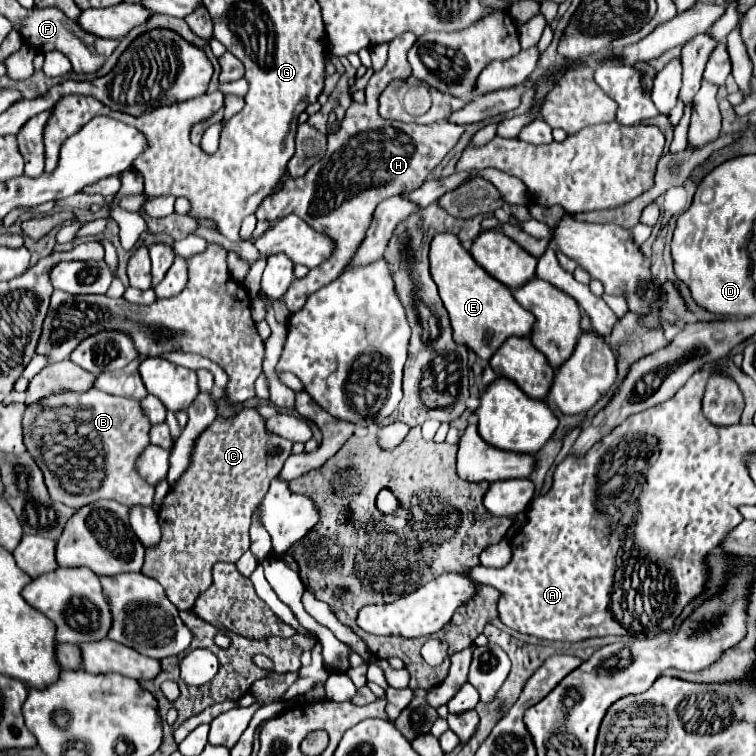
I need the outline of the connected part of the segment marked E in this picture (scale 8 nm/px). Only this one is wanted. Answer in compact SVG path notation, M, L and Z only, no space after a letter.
M450 232L434 236L430 244L430 272L450 314L454 340L472 348L484 362L494 356L494 352L506 342L506 338L528 336L532 332L534 314L522 310L522 306L512 296L512 290L492 278L462 246L458 236Z

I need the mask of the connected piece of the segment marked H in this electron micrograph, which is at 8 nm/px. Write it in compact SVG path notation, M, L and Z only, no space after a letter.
M402 34L390 42L386 66L372 74L366 86L366 100L352 100L340 122L340 128L334 134L328 134L328 148L324 158L316 162L304 176L296 180L286 180L284 186L276 194L266 196L256 210L258 220L270 222L288 214L296 214L306 220L314 230L336 238L336 252L326 262L322 262L322 266L312 268L304 278L292 280L292 286L284 296L284 302L288 304L290 312L298 312L314 290L326 286L326 282L332 282L334 278L338 278L338 274L342 274L342 270L346 268L346 264L350 264L354 252L362 244L376 206L390 196L420 188L428 174L442 162L442 158L454 148L454 144L464 132L464 126L446 120L438 124L420 126L384 120L378 114L376 98L388 82L394 78L406 80L410 76L410 64L406 60L406 54L414 42L414 34Z

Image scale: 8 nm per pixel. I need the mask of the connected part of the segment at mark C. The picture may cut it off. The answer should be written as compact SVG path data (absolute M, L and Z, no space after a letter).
M242 408L232 418L216 416L216 420L196 438L190 466L172 486L172 490L160 506L158 516L162 526L162 538L156 546L150 546L146 550L146 560L142 566L142 572L146 576L156 578L162 584L170 602L178 610L190 610L194 606L196 596L210 586L212 566L216 562L236 562L250 548L250 516L266 496L272 478L278 476L290 452L292 442L278 434L270 434L266 430L266 420L256 408Z

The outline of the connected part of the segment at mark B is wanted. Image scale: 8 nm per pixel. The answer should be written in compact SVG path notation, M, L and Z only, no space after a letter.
M60 390L44 396L24 410L24 444L44 472L50 496L72 508L98 500L116 500L124 506L154 502L154 486L134 470L136 456L148 446L150 422L132 398L100 390Z

